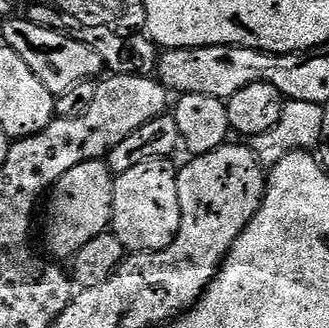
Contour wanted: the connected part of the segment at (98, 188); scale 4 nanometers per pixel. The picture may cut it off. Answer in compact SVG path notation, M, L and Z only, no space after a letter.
M94 160L71 168L71 172L64 174L64 176L53 185L52 191L47 198L49 211L45 214L45 242L49 245L50 251L48 250L48 253L52 255L54 259L72 259L73 255L79 252L79 248L83 248L83 244L88 244L89 241L95 240L95 236L106 233L106 231L110 229L113 220L114 177L104 161Z

